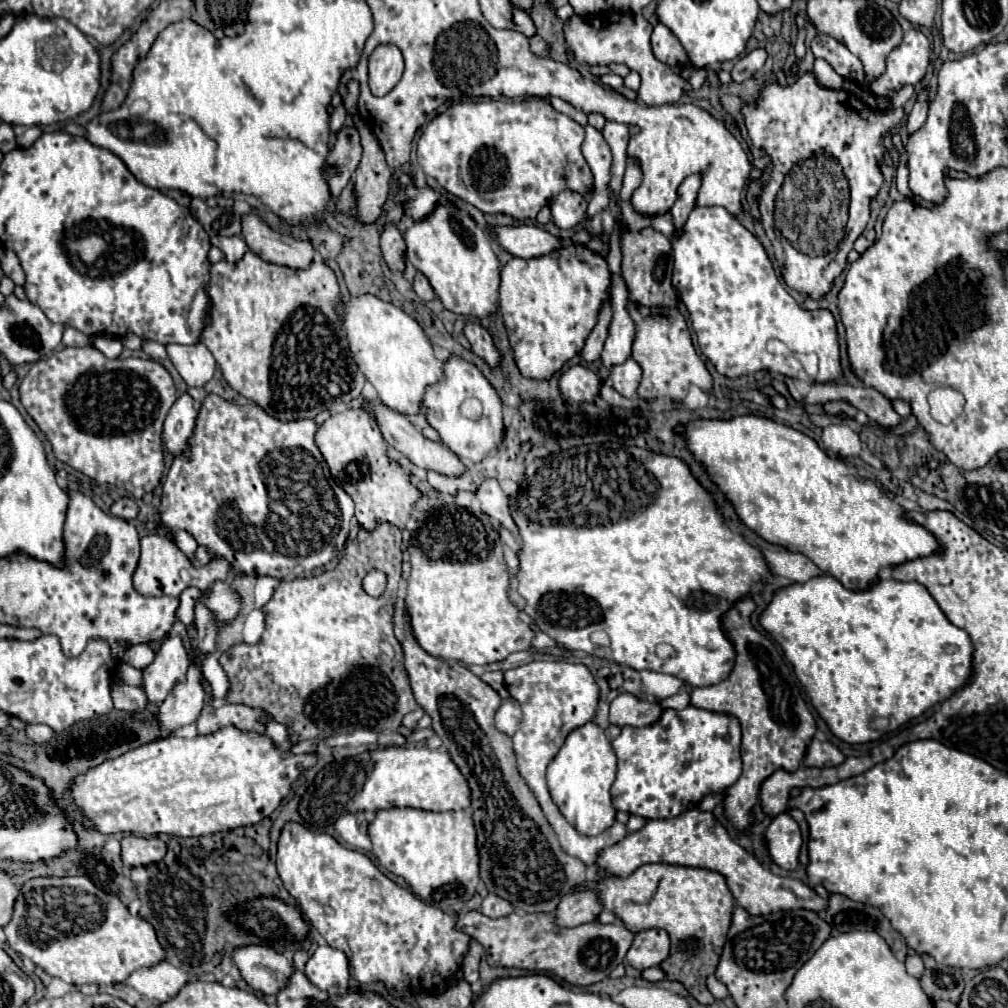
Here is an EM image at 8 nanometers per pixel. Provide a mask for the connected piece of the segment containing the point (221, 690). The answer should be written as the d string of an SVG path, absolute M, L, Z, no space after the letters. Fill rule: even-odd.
M209 654L205 660L203 660L203 674L213 690L213 698L217 700L223 700L227 698L229 690L231 690L231 684L229 684L229 678L227 674L223 672L223 668L219 666L215 654Z

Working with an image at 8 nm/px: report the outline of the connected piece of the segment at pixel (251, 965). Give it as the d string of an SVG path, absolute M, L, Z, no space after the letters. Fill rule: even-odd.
M247 944L233 950L233 962L239 968L243 980L255 990L263 994L275 994L283 984L287 984L293 962L289 962L283 954L273 950L271 946Z

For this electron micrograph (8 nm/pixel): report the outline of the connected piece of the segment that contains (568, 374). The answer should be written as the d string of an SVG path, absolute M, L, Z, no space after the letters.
M571 366L565 368L559 376L559 390L563 398L573 402L593 402L593 398L599 394L601 380L585 366Z

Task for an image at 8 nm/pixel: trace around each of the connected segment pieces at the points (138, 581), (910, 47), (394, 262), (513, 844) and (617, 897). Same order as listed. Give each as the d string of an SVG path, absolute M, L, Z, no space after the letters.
M147 534L141 538L141 558L137 570L133 572L133 588L145 596L179 596L185 588L195 586L201 590L199 570L191 566L187 556L171 542L159 534Z
M909 30L903 42L889 54L887 70L879 80L871 82L871 90L879 96L897 92L905 84L919 84L929 68L929 40L919 30Z
M389 222L381 232L381 252L391 270L403 272L405 268L405 240L395 222Z
M407 632L403 650L413 696L417 704L423 708L423 712L431 716L431 728L441 738L443 748L449 752L451 760L457 764L457 768L461 770L461 774L469 784L471 816L477 830L479 876L483 884L491 894L505 898L507 902L513 904L513 908L521 912L553 912L561 896L565 896L575 884L579 884L579 880L585 880L585 864L581 860L575 860L573 856L567 856L561 850L553 828L547 824L547 818L543 816L541 806L535 800L535 794L529 790L529 786L525 784L525 780L517 770L511 738L495 728L493 716L501 704L499 694L481 678L473 676L459 662L447 662L423 652L423 648L419 648L411 632Z
M647 864L627 878L587 880L573 890L587 888L597 892L601 906L621 918L627 930L639 932L643 928L663 928L671 940L671 952L659 964L667 980L681 982L701 1004L715 1002L713 994L705 986L705 978L717 968L735 908L727 882L719 872L671 864Z

